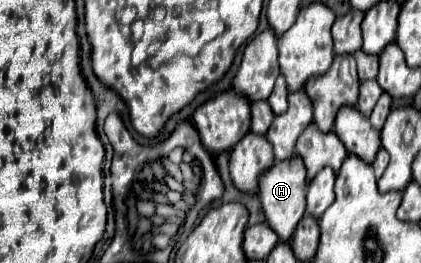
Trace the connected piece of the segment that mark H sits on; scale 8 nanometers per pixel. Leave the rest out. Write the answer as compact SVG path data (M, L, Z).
M292 156L282 162L274 162L272 168L268 168L260 180L258 180L258 200L262 204L262 210L266 214L268 224L278 234L280 240L290 240L290 236L296 230L296 224L306 212L306 168L304 160L300 156Z

